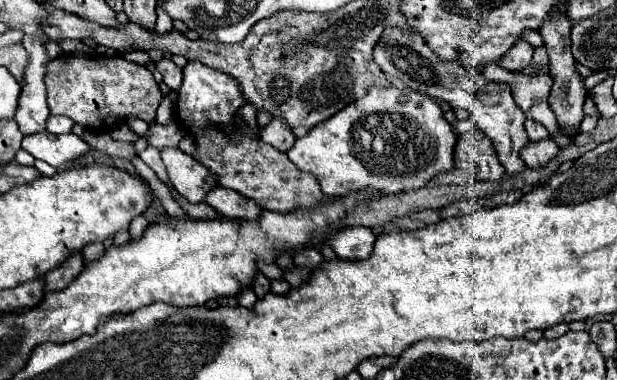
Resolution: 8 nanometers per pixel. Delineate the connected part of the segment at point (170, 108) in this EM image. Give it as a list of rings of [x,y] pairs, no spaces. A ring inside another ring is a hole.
[[[170,92],[168,96],[162,98],[160,106],[158,106],[158,116],[156,116],[156,122],[158,124],[168,124],[172,118],[174,118],[174,104],[176,104],[176,92]]]

